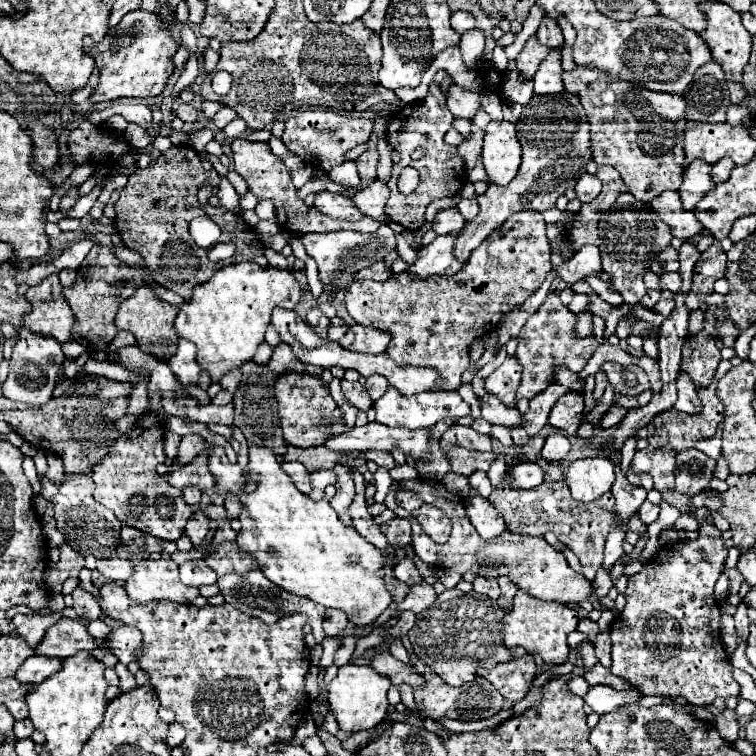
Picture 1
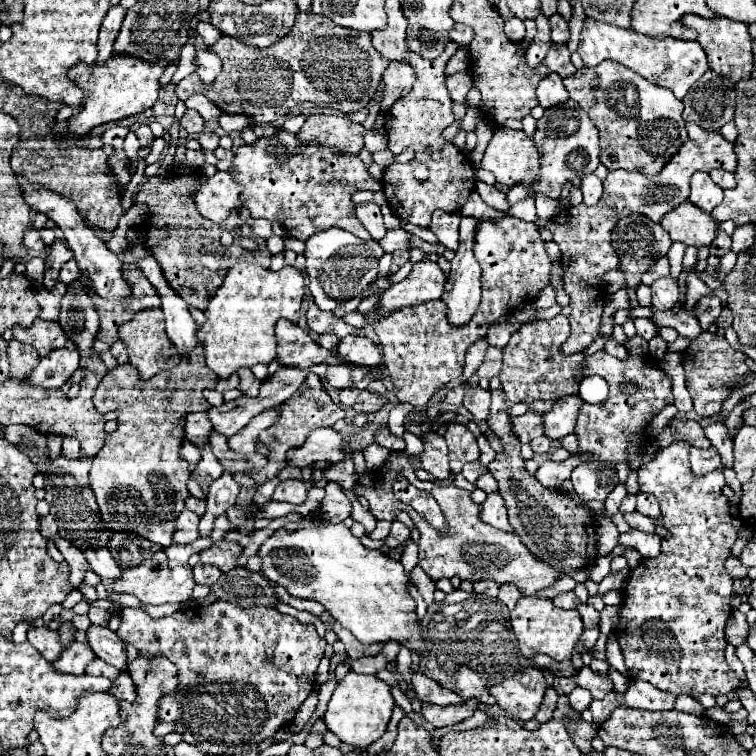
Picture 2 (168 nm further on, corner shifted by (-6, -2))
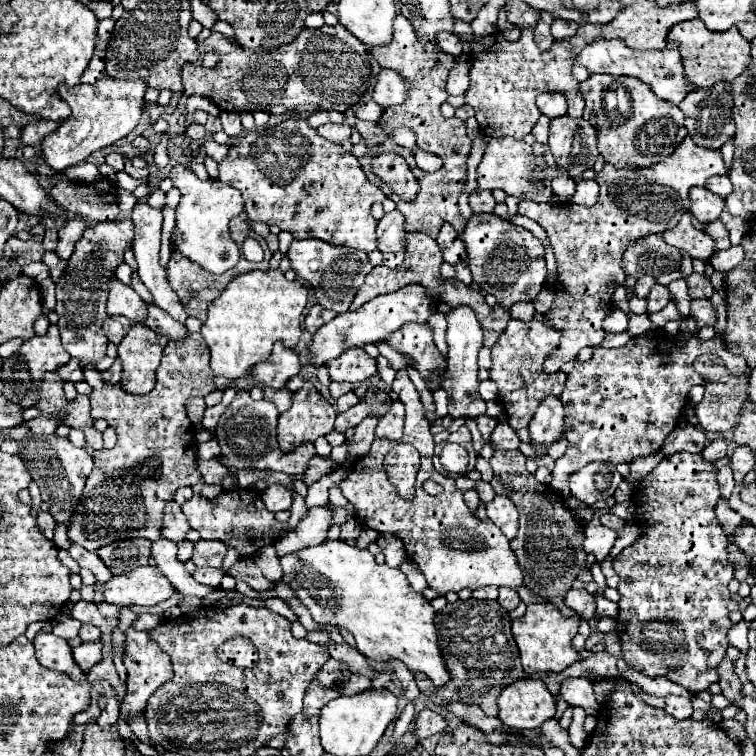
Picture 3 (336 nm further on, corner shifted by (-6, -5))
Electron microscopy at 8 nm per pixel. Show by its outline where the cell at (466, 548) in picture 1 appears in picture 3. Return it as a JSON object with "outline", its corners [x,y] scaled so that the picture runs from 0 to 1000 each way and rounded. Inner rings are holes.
{"outline":[[[534,488],[524,491],[519,517],[526,520],[529,530],[537,538],[537,560],[529,586],[548,589],[558,604],[558,615],[550,631],[550,649],[545,663],[524,655],[505,615],[508,602],[516,597],[516,591],[524,583],[495,581],[487,602],[468,607],[460,631],[447,642],[452,655],[460,660],[460,665],[468,668],[471,687],[500,705],[521,705],[526,713],[532,713],[540,739],[556,750],[566,776],[574,779],[579,787],[590,787],[593,782],[606,784],[608,779],[627,782],[646,774],[685,779],[690,774],[690,755],[685,750],[680,729],[672,721],[672,713],[648,687],[635,689],[632,684],[627,684],[619,676],[611,660],[611,649],[603,644],[601,634],[587,631],[571,618],[574,581],[569,573],[569,560],[561,552],[556,522]],[[563,634],[574,634],[587,644],[587,649],[577,657],[566,655],[558,647],[558,639]]]}

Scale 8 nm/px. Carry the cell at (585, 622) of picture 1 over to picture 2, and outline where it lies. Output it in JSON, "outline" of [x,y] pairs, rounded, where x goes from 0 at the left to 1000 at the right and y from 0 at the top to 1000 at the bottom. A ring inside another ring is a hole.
{"outline":[[[767,799],[765,810],[767,810],[770,820],[772,820],[772,831],[786,831],[786,828],[794,825],[794,810],[788,810],[783,802]]]}

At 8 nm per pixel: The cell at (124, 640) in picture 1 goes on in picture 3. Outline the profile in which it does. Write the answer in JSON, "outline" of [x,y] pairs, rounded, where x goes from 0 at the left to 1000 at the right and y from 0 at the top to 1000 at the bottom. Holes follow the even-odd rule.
{"outline":[[[108,827],[108,829],[106,829],[106,837],[103,837],[103,843],[106,843],[108,848],[130,848],[132,840],[135,840],[132,832],[124,829],[124,827]]]}

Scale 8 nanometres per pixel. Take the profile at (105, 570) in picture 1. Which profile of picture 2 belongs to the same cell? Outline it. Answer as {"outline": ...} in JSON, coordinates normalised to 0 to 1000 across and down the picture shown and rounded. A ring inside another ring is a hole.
{"outline":[[[114,725],[111,728],[119,754],[124,754],[135,767],[153,767],[161,762],[161,751],[153,746],[143,725]]]}

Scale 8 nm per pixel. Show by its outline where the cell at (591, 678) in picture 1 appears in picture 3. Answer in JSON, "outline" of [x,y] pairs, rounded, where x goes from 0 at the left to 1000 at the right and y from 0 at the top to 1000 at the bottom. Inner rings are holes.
{"outline":[[[751,896],[746,898],[746,903],[741,906],[741,922],[751,930],[751,933],[770,933],[772,925],[770,922],[786,922],[786,914],[783,914],[783,903],[778,898],[759,898],[759,896]]]}

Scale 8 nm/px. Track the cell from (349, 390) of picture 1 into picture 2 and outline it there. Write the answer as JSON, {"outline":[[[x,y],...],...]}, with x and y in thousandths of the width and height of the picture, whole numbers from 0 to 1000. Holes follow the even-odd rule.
{"outline":[[[458,513],[458,516],[452,516],[450,519],[450,534],[455,540],[466,540],[468,532],[471,532],[471,526],[474,526],[474,521],[476,521],[474,513]]]}

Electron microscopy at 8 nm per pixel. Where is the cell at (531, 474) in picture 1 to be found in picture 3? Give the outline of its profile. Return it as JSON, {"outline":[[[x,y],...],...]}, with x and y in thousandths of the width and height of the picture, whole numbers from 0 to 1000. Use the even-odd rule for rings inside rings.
{"outline":[[[860,435],[817,462],[788,459],[783,475],[762,480],[751,493],[749,512],[741,522],[749,544],[746,578],[751,583],[751,594],[746,604],[735,607],[728,639],[730,649],[741,657],[754,657],[751,631],[783,610],[807,610],[820,615],[873,597],[878,581],[902,552],[913,512],[934,507],[931,499],[915,488],[915,478],[923,470],[947,467],[960,475],[960,485],[966,485],[968,496],[987,493],[989,483],[984,480],[984,472],[966,467],[955,443],[944,443],[937,451],[929,451],[921,443],[910,451],[892,446],[892,451],[884,448],[884,467],[870,462],[865,446],[881,443]]]}

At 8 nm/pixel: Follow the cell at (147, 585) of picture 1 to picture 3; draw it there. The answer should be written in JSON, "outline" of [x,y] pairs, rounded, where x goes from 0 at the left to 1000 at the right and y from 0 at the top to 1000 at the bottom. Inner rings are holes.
{"outline":[[[180,750],[177,755],[148,763],[138,771],[140,798],[151,798],[153,803],[167,800],[206,800],[225,792],[233,784],[228,771],[206,753],[206,750]]]}

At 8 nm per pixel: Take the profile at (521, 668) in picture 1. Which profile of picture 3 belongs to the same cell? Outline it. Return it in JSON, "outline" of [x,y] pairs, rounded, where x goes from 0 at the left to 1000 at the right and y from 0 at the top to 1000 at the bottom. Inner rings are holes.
{"outline":[[[685,898],[664,911],[659,938],[664,956],[677,964],[714,964],[735,946],[735,925],[714,898]]]}

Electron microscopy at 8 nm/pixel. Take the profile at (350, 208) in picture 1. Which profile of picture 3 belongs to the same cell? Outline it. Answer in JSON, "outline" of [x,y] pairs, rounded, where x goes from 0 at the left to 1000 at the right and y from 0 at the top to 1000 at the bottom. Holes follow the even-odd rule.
{"outline":[[[529,279],[511,282],[500,292],[500,332],[505,335],[505,348],[516,356],[529,353],[537,335],[537,303],[534,303],[534,287]]]}

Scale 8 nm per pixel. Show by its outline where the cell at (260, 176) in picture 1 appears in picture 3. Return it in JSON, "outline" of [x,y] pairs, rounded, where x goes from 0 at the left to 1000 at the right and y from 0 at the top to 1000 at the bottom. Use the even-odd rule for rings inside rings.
{"outline":[[[381,157],[381,160],[373,160],[373,163],[362,165],[362,168],[352,168],[349,173],[331,173],[331,176],[325,176],[317,189],[304,192],[302,205],[288,216],[288,224],[291,224],[291,239],[294,239],[294,242],[302,242],[304,247],[312,247],[312,250],[320,255],[320,263],[323,263],[323,269],[325,269],[325,282],[328,282],[331,292],[347,292],[347,295],[352,295],[352,298],[368,298],[373,306],[384,306],[384,308],[389,311],[389,316],[407,316],[407,313],[415,313],[415,316],[426,316],[426,319],[431,319],[431,321],[437,321],[437,324],[458,324],[458,327],[466,327],[466,329],[479,329],[479,332],[484,332],[484,335],[489,335],[489,332],[497,329],[497,295],[500,295],[500,292],[492,287],[489,274],[492,274],[495,269],[500,269],[500,266],[508,266],[511,258],[505,255],[503,247],[492,245],[492,242],[484,237],[481,226],[476,224],[474,210],[471,210],[466,202],[455,200],[452,192],[439,189],[439,187],[423,181],[423,179],[418,176],[418,171],[413,171],[413,168],[407,165],[405,157]]]}

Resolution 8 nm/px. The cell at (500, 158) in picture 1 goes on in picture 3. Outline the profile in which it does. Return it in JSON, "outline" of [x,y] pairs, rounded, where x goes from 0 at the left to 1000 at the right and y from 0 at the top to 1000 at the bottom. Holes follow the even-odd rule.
{"outline":[[[659,181],[648,184],[638,216],[632,221],[632,247],[646,253],[664,250],[669,258],[680,258],[690,266],[698,263],[706,269],[722,269],[730,261],[728,242],[738,229],[741,226],[735,221],[728,221],[722,213],[712,210],[698,189],[677,181]]]}

